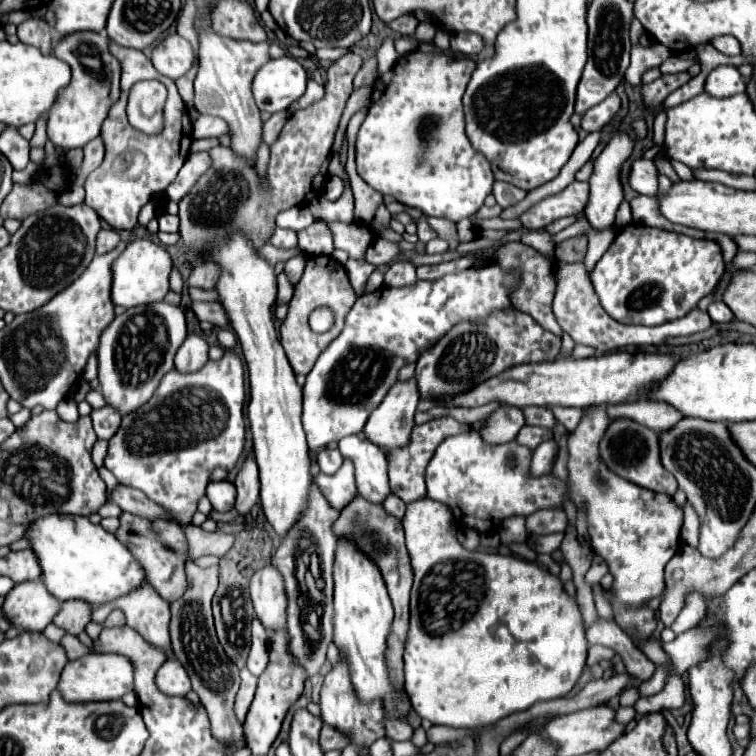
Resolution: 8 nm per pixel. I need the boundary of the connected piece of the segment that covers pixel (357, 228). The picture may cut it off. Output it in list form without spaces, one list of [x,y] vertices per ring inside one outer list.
[[[333,222],[329,224],[331,232],[335,234],[335,248],[345,250],[349,254],[349,258],[353,260],[363,260],[363,254],[367,250],[367,246],[375,240],[373,230],[361,224],[343,224],[343,222]]]

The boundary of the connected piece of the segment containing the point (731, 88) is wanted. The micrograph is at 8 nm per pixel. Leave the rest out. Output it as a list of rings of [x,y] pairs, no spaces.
[[[717,66],[715,70],[711,70],[705,82],[705,90],[717,98],[745,92],[745,88],[747,88],[747,82],[743,80],[743,76],[735,66]]]

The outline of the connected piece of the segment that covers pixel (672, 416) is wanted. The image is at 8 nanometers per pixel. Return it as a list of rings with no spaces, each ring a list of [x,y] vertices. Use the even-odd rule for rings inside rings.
[[[653,400],[607,406],[607,414],[611,420],[629,418],[633,422],[649,426],[655,432],[665,432],[683,418],[683,414],[679,414],[679,410],[675,406],[669,406],[667,402],[653,402]]]

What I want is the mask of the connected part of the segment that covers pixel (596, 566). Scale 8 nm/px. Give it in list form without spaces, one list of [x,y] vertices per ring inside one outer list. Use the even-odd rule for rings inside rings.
[[[595,556],[589,572],[585,574],[585,582],[587,582],[587,584],[597,584],[605,574],[607,574],[607,564],[605,564],[599,556]]]

